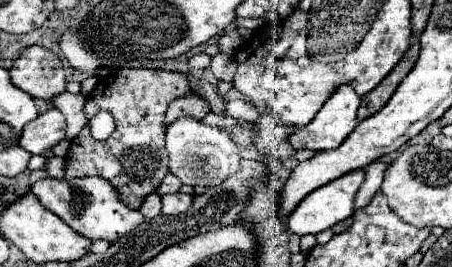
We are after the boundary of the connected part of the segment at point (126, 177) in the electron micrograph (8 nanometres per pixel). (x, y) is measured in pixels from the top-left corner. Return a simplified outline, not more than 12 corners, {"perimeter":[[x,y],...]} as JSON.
{"perimeter":[[119,69],[99,79],[65,179],[103,177],[139,209],[169,173],[165,111],[187,75]]}

